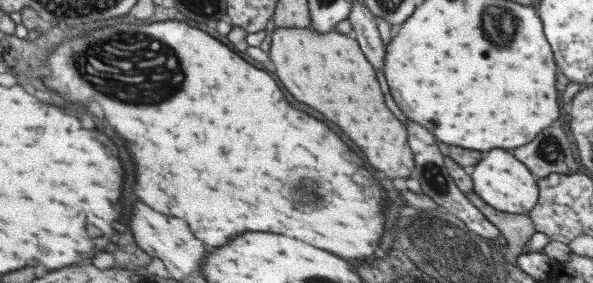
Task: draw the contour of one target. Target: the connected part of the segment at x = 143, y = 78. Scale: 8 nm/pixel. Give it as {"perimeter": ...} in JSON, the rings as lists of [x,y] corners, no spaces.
{"perimeter":[[[115,17],[113,23],[115,25],[101,27],[93,33],[61,43],[47,59],[47,67],[51,69],[51,75],[43,77],[43,81],[49,89],[67,97],[71,103],[91,103],[91,101],[99,103],[99,107],[105,113],[107,123],[119,133],[121,139],[127,141],[127,149],[135,159],[133,189],[139,201],[143,201],[145,205],[149,205],[151,209],[163,215],[183,219],[189,225],[191,233],[195,233],[195,237],[205,243],[207,251],[213,251],[215,247],[225,245],[227,239],[243,231],[269,231],[269,233],[279,233],[285,237],[295,237],[299,241],[307,241],[309,245],[327,249],[329,253],[335,253],[345,259],[361,259],[361,257],[373,255],[383,235],[383,197],[385,197],[383,187],[375,179],[371,179],[371,173],[365,171],[363,161],[323,121],[313,119],[311,115],[293,109],[285,101],[277,83],[267,75],[265,70],[259,71],[253,65],[245,63],[241,57],[229,51],[223,43],[219,43],[217,39],[209,37],[207,33],[199,29],[193,29],[179,21],[159,21],[159,23],[149,23],[149,25],[137,25],[133,23],[133,19],[127,21],[123,17]]]}

